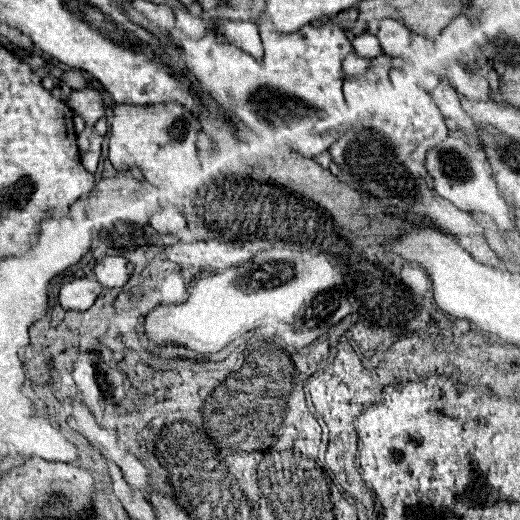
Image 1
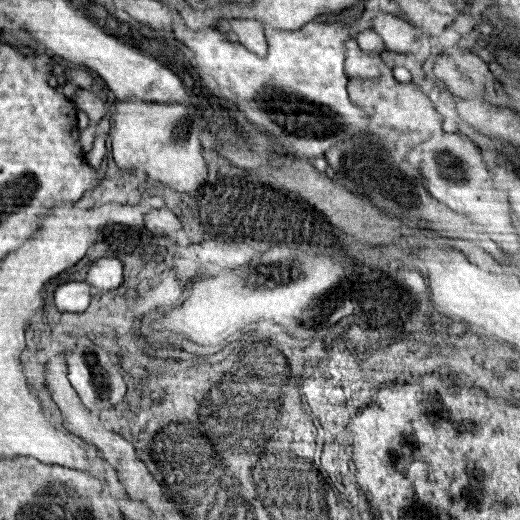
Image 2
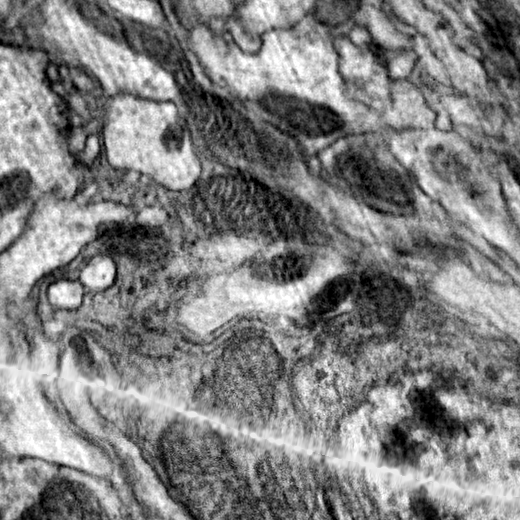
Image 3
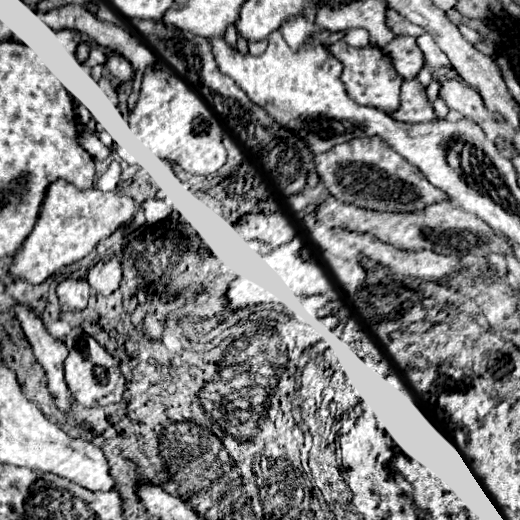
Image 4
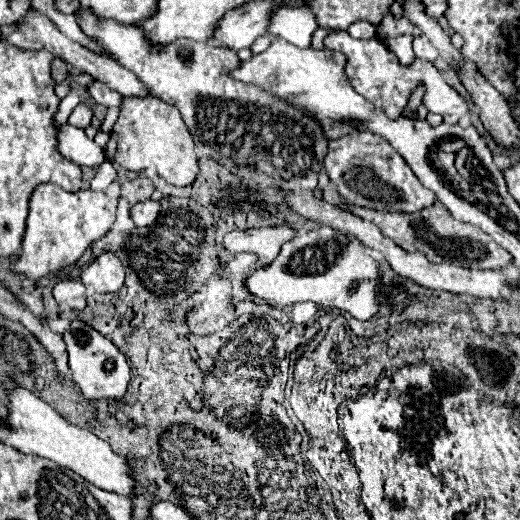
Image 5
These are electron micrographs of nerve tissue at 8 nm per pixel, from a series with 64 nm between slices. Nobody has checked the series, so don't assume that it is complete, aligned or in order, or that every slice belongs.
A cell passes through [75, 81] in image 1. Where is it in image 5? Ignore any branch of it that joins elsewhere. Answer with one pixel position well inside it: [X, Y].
[99, 91]

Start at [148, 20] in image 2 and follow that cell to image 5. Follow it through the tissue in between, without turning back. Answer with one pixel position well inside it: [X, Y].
[135, 5]

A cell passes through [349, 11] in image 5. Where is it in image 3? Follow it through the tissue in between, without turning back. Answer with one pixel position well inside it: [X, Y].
[385, 33]

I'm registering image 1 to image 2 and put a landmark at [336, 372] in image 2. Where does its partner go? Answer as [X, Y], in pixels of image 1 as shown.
[340, 370]

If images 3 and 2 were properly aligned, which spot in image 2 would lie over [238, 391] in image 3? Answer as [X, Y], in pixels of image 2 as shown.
[245, 392]

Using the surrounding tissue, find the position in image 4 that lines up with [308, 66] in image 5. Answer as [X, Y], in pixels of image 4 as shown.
[302, 71]

